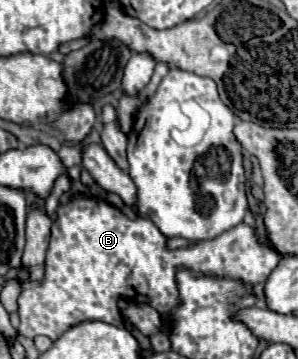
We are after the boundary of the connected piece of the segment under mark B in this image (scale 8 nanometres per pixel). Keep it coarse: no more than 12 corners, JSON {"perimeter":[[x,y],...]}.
{"perimeter":[[102,197],[62,203],[18,333],[54,341],[120,297],[182,305],[180,269],[254,285],[282,259],[246,223],[170,251]]}

